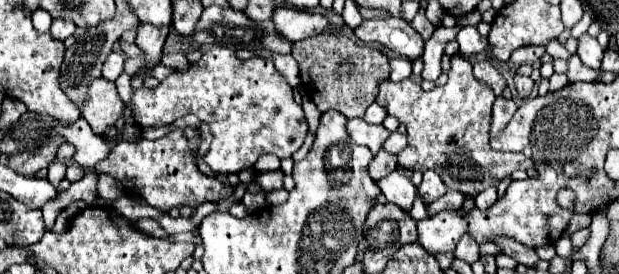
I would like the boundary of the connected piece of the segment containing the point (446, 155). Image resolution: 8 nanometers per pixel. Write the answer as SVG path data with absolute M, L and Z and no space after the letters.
M460 55L452 57L446 85L424 91L420 85L410 83L410 79L400 83L384 81L376 97L388 115L396 117L408 129L408 145L398 153L398 165L410 171L432 169L444 179L448 189L470 197L476 197L486 187L498 185L516 169L526 171L536 167L522 153L500 153L488 145L494 99L492 87L476 79L472 65Z

